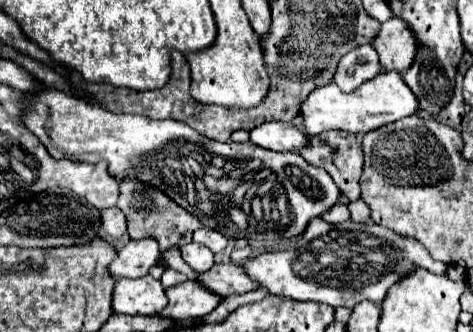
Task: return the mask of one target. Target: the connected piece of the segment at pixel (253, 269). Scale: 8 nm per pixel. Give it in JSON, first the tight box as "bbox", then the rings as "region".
{"bbox":[243,219,447,309],"region":[[[313,219],[309,223],[307,231],[297,239],[295,249],[263,253],[249,259],[243,267],[261,287],[267,287],[271,295],[349,309],[365,299],[381,303],[387,291],[401,281],[401,277],[413,275],[417,267],[427,267],[427,271],[435,275],[447,271],[447,265],[443,261],[433,261],[429,251],[413,237],[399,235],[373,221],[327,223],[323,219]]]}

